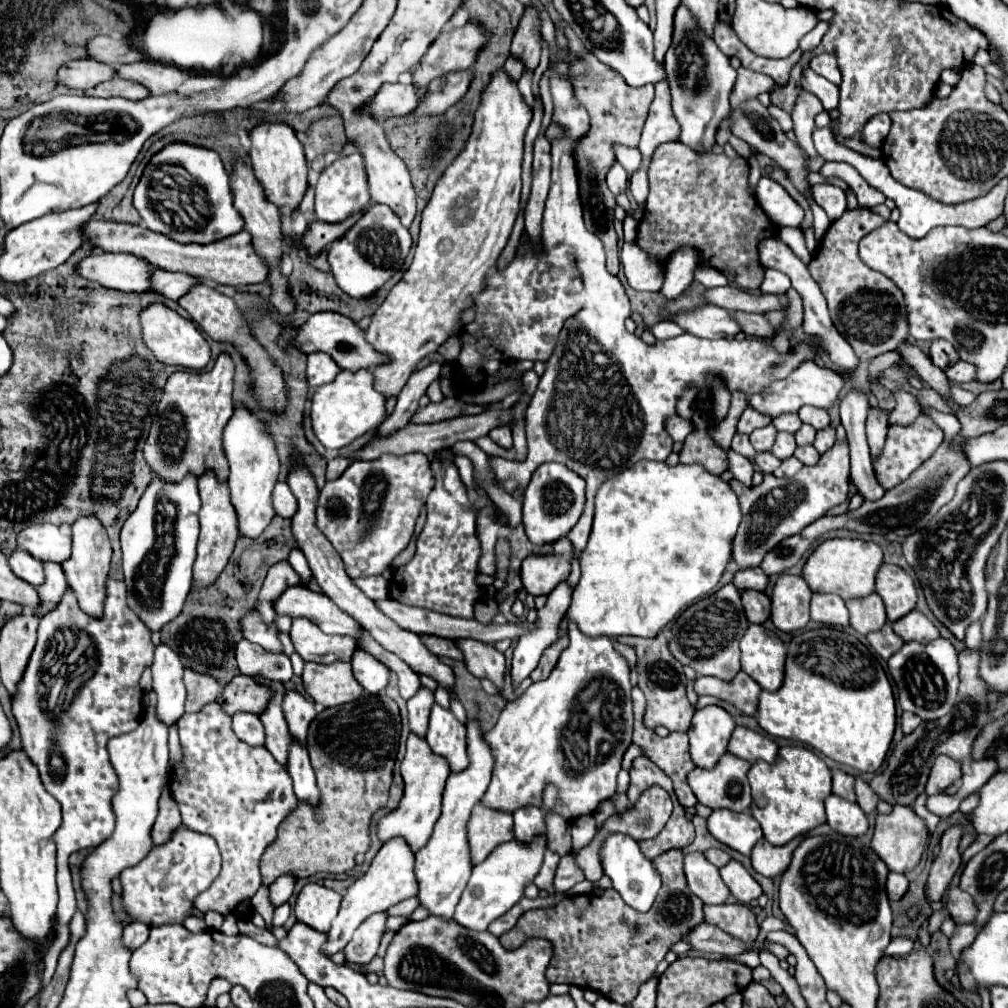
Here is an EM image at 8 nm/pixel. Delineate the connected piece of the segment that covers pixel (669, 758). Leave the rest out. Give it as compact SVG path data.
M638 686L632 688L632 702L634 702L634 736L632 736L632 742L638 744L638 746L642 746L642 748L646 750L646 756L648 756L652 762L656 762L656 766L662 768L662 770L670 776L670 780L674 782L674 792L676 792L680 804L682 804L682 806L694 806L698 800L696 800L694 792L692 792L690 786L688 786L688 780L686 780L688 772L696 768L694 762L692 762L692 758L690 758L690 752L688 752L688 734L686 734L686 732L670 732L666 738L656 736L654 732L650 732L648 728L644 728L644 724L642 724L646 700L644 700L644 694Z

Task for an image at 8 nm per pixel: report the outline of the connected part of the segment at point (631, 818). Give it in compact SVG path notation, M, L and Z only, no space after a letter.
M644 792L633 809L622 815L612 815L600 828L597 829L594 838L600 834L612 834L620 832L632 836L634 840L654 838L666 824L666 820L672 814L672 804L666 804L666 798L648 798L648 792Z

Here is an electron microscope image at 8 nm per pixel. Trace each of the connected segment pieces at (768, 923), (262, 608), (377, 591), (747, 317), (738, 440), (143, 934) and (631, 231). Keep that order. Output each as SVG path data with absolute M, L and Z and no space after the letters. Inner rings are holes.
M768 916L762 924L759 926L759 934L756 938L756 942L764 942L766 940L766 934L768 932L772 932L772 930L788 930L790 934L794 932L786 922L782 922L780 918L776 918L776 916Z
M278 562L274 566L270 566L266 580L262 584L260 590L260 598L258 598L258 612L262 614L264 622L274 622L274 608L272 602L288 588L300 584L300 576L298 572L290 566L290 562Z
M370 576L370 578L358 578L354 584L372 600L378 598L390 598L390 582L384 576Z
M732 312L732 316L734 316L734 320L740 324L740 328L748 336L758 336L758 338L770 338L770 336L774 336L774 328L760 314Z
M734 434L734 440L732 440L732 446L730 446L734 452L746 456L746 458L754 458L756 456L756 450L752 448L750 444L750 438L746 434Z
M132 922L132 924L128 924L128 926L124 928L124 932L122 932L122 944L132 952L132 950L136 950L138 946L142 946L142 944L146 942L148 932L150 932L150 928L148 928L146 924Z
M628 214L626 220L624 220L624 240L636 242L636 236L638 236L638 220Z

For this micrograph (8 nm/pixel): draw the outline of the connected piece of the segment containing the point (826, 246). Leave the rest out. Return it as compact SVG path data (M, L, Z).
M858 206L854 210L846 210L838 220L830 222L830 228L816 248L816 256L808 264L810 276L816 280L828 302L836 330L854 348L858 358L880 356L888 350L896 350L908 340L906 304L902 292L896 290L890 278L868 268L858 255L860 238L882 224L886 224L886 220L870 208Z

